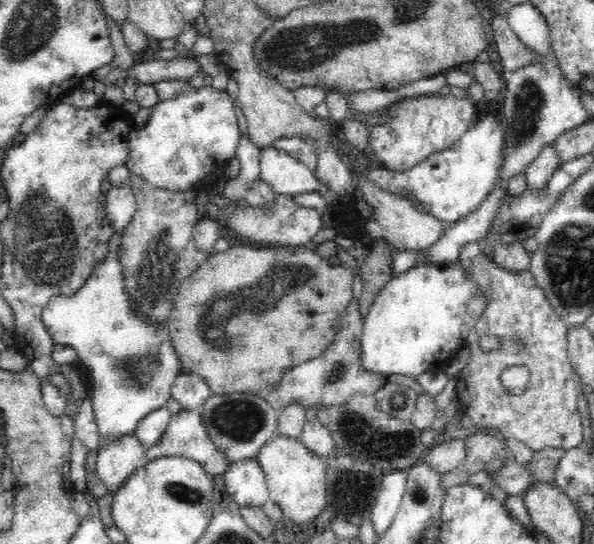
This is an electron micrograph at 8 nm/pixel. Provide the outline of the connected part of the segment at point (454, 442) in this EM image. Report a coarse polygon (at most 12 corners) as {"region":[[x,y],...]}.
{"region":[[438,439],[424,460],[432,472],[455,470],[466,457],[463,439]]}

